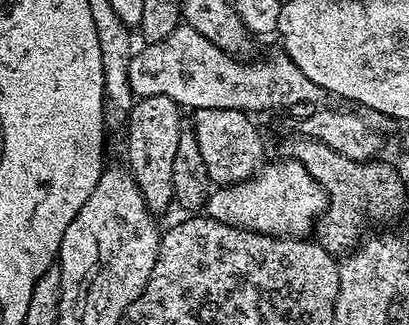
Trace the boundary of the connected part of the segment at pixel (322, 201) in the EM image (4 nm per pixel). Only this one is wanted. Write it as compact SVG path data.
M288 157L282 160L266 162L249 180L238 181L236 184L220 186L212 190L206 205L215 205L215 209L205 209L206 216L217 219L218 222L241 226L242 229L255 230L261 234L306 238L312 232L315 220L327 208L327 195L301 163Z

